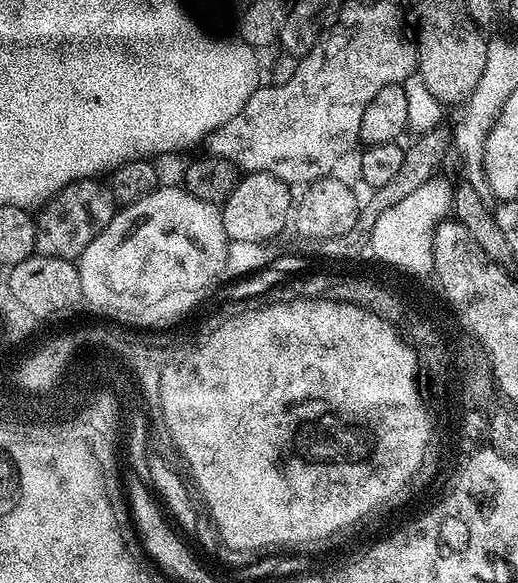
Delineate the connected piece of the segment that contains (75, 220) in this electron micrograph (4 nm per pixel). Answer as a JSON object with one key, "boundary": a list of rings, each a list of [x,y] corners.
{"boundary":[[[84,179],[66,185],[38,210],[35,230],[37,243],[35,251],[38,256],[75,261],[101,235],[101,231],[115,218],[117,200],[111,193],[110,184],[99,179]]]}

